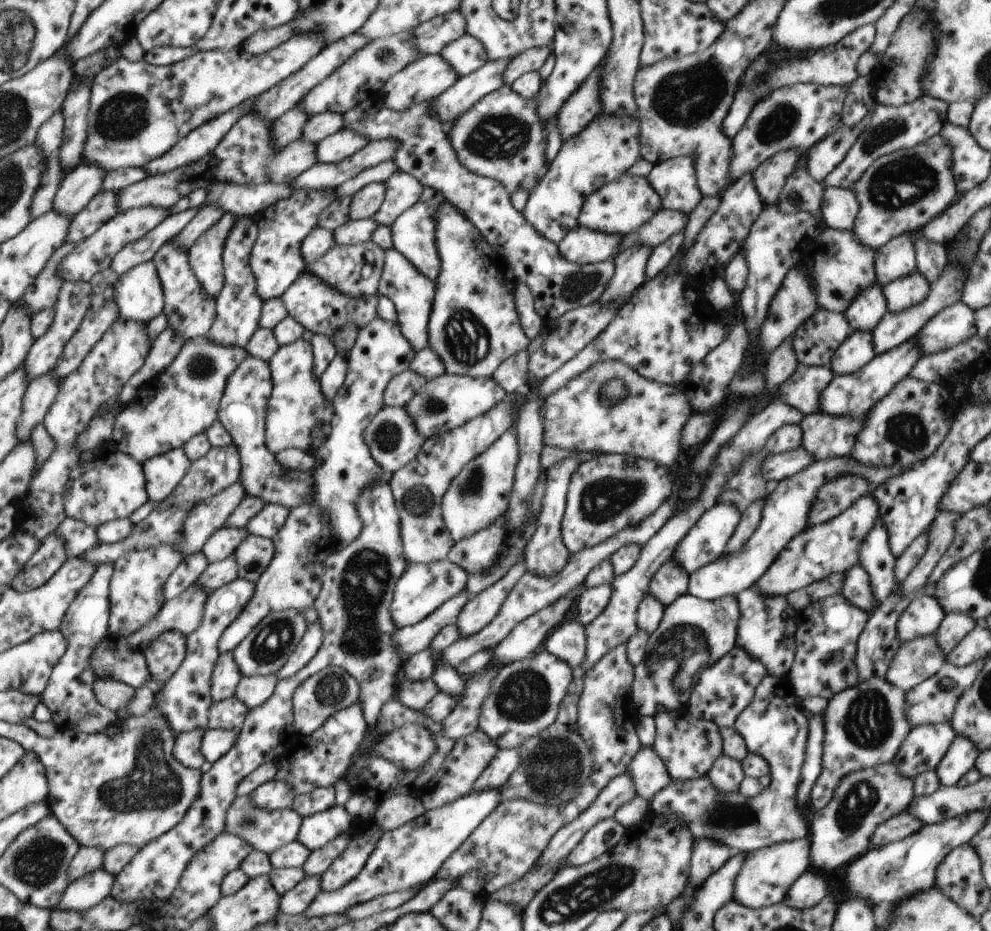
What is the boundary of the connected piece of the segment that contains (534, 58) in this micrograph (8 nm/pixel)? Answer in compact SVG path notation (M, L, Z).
M549 45L532 47L521 52L518 56L512 58L510 64L507 64L503 74L503 79L505 80L504 85L511 85L523 74L539 71L550 55L551 48Z

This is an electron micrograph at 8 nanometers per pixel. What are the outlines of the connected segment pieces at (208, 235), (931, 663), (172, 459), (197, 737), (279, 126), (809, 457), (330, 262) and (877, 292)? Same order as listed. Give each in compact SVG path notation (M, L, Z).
M232 213L212 225L188 250L188 258L194 276L203 286L203 291L216 298L225 281L223 248L237 217Z
M935 634L901 643L890 661L885 679L907 693L917 684L936 674L946 657L938 648Z
M182 447L154 455L143 462L147 479L147 495L156 504L164 502L187 475L192 461Z
M195 728L176 735L172 741L174 758L185 767L199 769L205 761L201 751L201 740L205 732L204 729Z
M300 105L292 107L277 118L273 124L273 141L277 144L277 148L281 149L300 139L309 118L309 114L303 111Z
M798 447L790 452L769 454L764 459L764 474L767 484L779 483L802 472L815 460L815 456L806 447Z
M374 241L355 245L334 245L315 263L307 264L306 271L319 276L326 284L343 293L355 297L377 295L379 280L385 263L385 250Z
M876 282L856 297L843 314L854 332L872 332L887 313L883 287Z

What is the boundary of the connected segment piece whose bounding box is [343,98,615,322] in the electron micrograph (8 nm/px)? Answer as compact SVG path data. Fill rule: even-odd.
M365 100L354 108L343 113L344 128L355 130L358 134L369 138L370 141L394 137L401 142L397 154L393 158L400 171L411 174L424 187L439 190L446 201L450 201L470 221L486 239L486 242L497 250L512 267L518 282L526 285L532 293L534 308L538 316L545 322L560 318L566 311L585 307L596 302L606 290L615 273L613 259L592 264L578 264L569 261L559 253L559 246L544 238L524 217L521 210L516 210L510 200L509 192L503 184L488 177L474 175L463 164L460 164L455 150L447 136L446 126L441 123L437 110L430 100L424 103L412 104L401 111L395 111L384 104L384 100Z

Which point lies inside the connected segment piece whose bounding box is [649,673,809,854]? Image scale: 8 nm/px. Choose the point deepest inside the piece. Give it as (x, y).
(772, 724)

